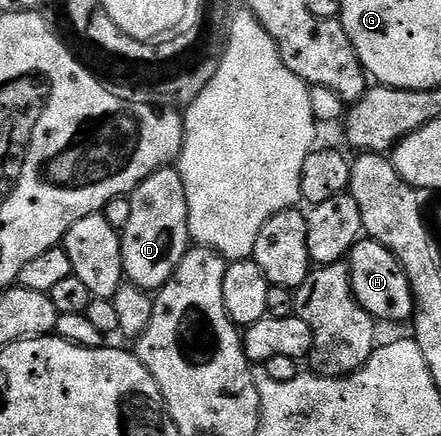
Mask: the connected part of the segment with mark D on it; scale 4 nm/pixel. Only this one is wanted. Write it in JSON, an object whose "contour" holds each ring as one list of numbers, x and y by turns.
{"contour":[[175,167,159,168,150,178,146,178,130,193,132,209,130,222,120,232,122,246,122,262,127,283,137,284,145,290,159,290,171,278,178,262,188,253,190,237,188,235,188,207,186,206,186,190,182,186,182,178]]}

